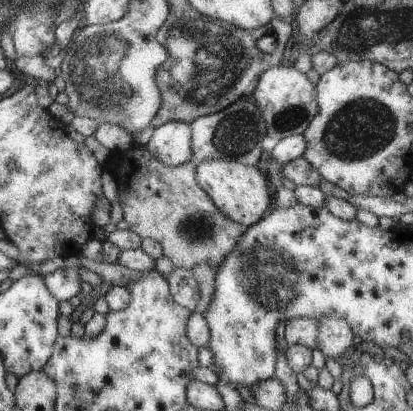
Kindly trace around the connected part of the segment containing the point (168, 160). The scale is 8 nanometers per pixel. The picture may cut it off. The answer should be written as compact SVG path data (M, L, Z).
M174 120L157 127L146 147L164 165L182 165L193 159L191 135L189 124Z

